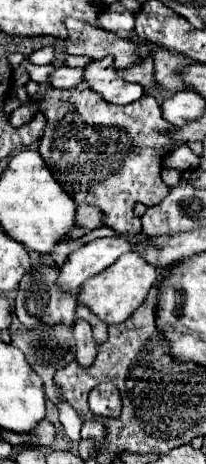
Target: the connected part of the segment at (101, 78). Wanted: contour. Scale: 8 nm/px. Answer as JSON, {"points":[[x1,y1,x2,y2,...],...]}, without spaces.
{"points":[[102,58,88,64,84,72,84,80,90,84,92,90,102,94,104,100,112,104,130,104,144,94,144,88,140,84,126,82,120,76,120,70,114,68,112,58]]}

